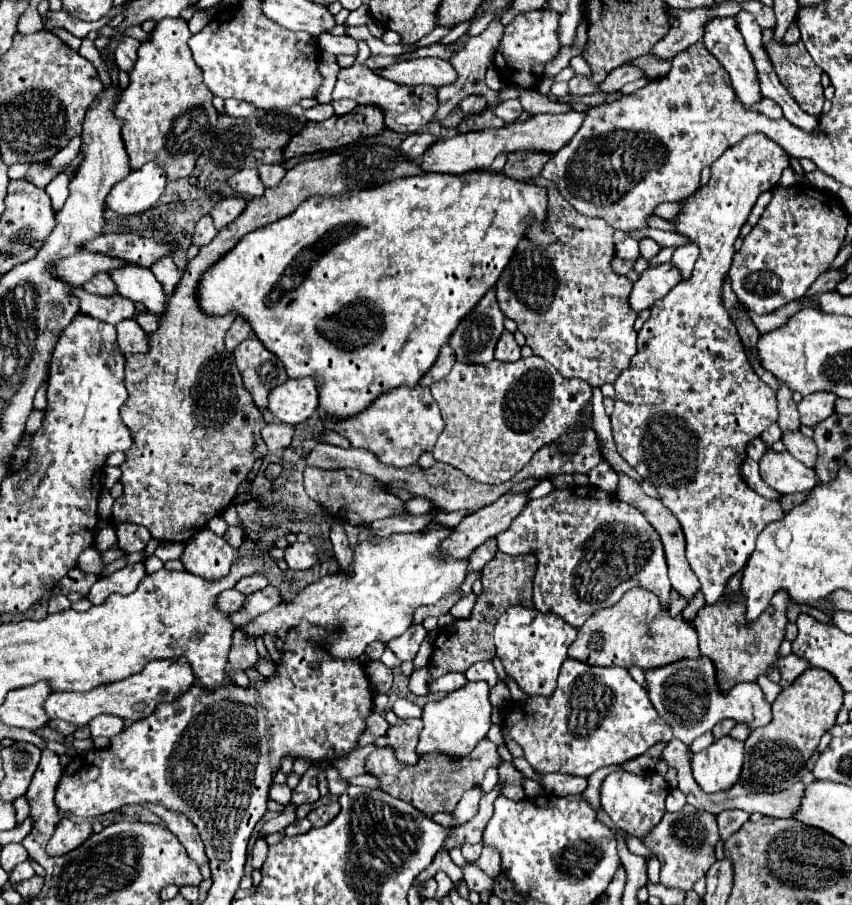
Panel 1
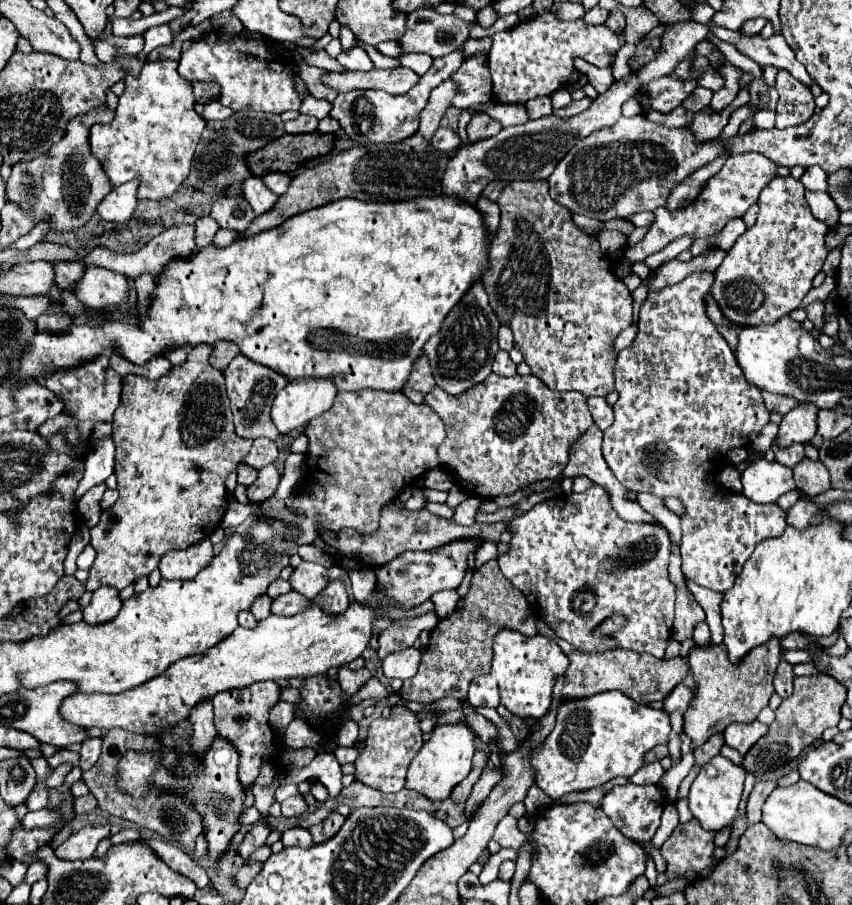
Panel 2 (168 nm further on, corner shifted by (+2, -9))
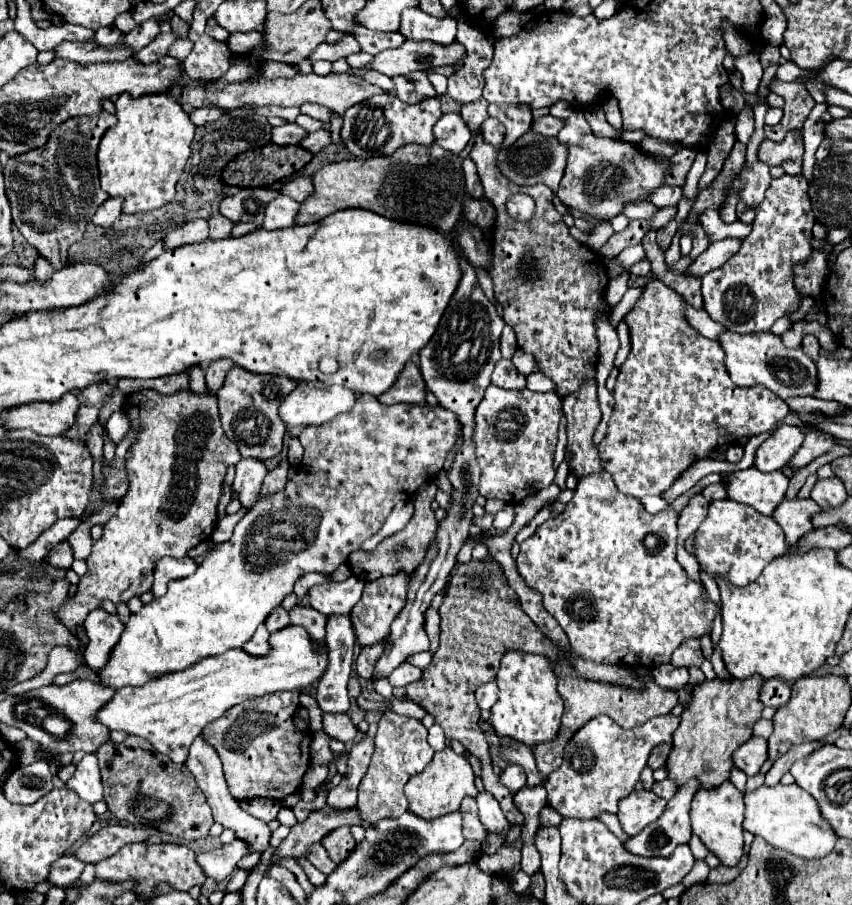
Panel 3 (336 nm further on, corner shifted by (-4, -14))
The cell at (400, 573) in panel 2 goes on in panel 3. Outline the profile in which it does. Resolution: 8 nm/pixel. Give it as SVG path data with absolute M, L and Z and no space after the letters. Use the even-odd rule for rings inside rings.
M399 574L399 576L383 576L379 580L365 582L363 596L353 606L353 610L349 614L353 632L355 632L355 642L361 648L377 644L377 642L381 642L381 640L387 638L391 620L395 620L395 616L399 614L399 608L403 608L403 600L405 600L405 594L407 594L407 580L409 580L409 576Z

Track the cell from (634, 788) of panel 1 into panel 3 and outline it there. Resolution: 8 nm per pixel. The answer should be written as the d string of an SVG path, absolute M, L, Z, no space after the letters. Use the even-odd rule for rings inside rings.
M651 790L631 792L623 800L619 800L619 812L617 818L621 822L621 828L627 836L637 836L647 824L655 822L659 814L663 814L665 800L655 796Z

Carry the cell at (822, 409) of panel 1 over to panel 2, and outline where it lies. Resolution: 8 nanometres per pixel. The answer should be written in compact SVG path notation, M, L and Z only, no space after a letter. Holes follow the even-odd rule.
M801 403L795 409L791 409L779 425L779 443L811 441L817 435L817 413L819 407L813 403Z

